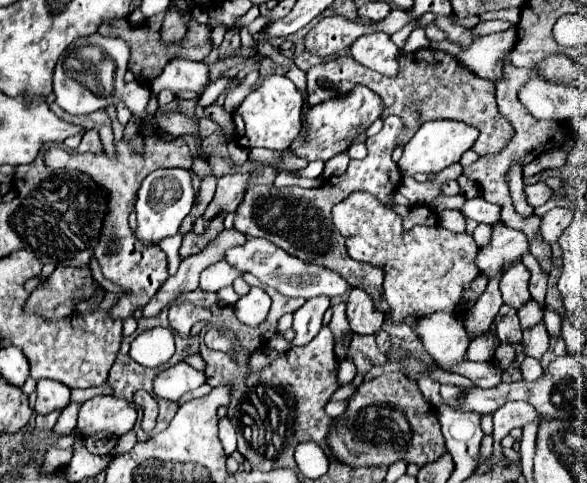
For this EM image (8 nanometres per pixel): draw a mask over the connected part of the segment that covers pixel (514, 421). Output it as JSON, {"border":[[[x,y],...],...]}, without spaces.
{"border":[[[507,402],[501,408],[497,408],[493,412],[493,422],[495,422],[495,430],[493,430],[493,438],[495,444],[499,444],[499,440],[503,436],[509,434],[511,428],[515,426],[527,426],[531,422],[535,422],[535,418],[539,418],[539,412],[525,402]]]}

